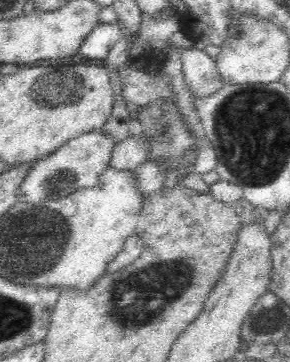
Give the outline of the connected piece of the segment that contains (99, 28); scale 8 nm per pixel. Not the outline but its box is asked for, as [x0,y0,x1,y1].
[78,23,121,58]

